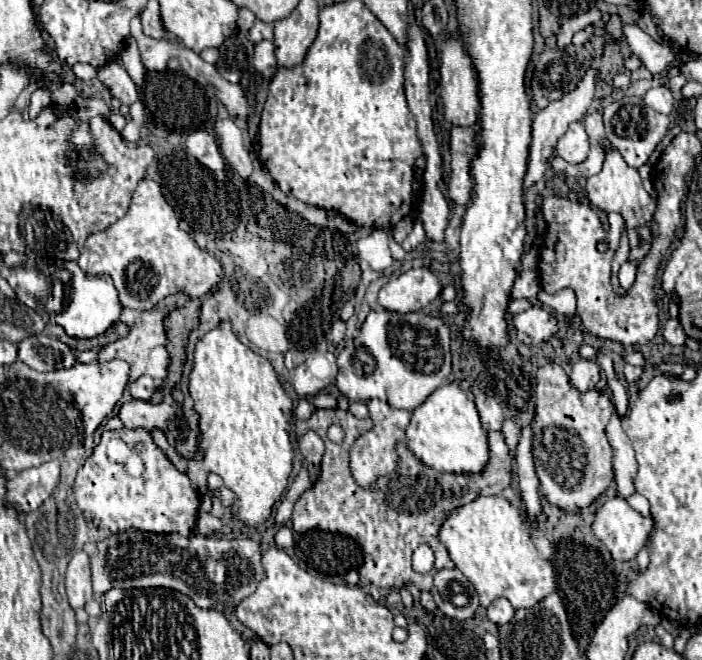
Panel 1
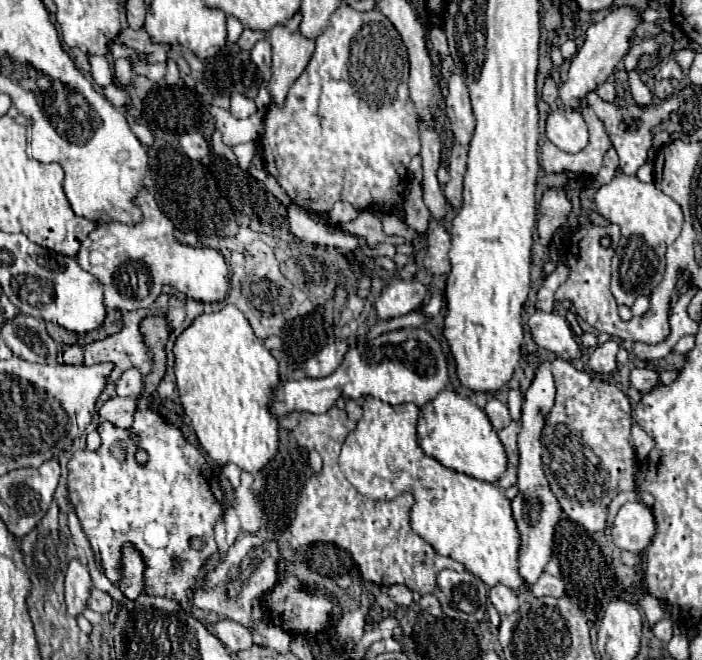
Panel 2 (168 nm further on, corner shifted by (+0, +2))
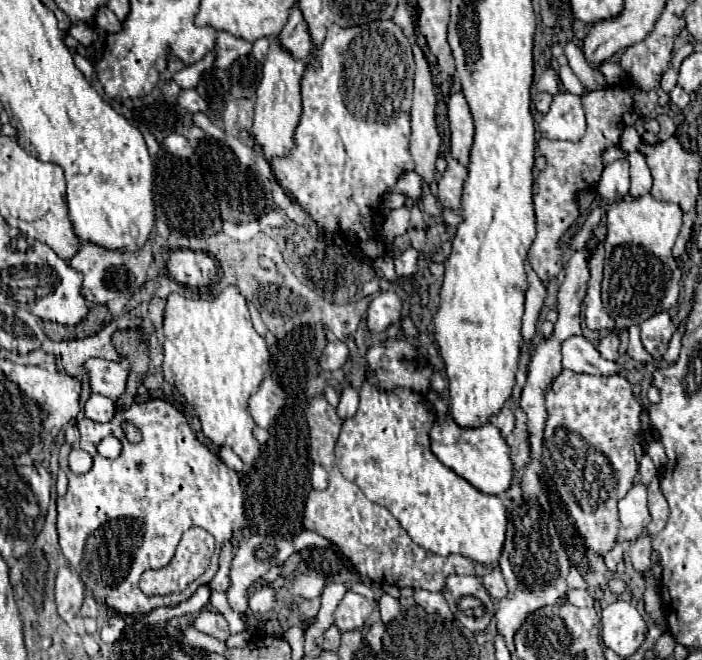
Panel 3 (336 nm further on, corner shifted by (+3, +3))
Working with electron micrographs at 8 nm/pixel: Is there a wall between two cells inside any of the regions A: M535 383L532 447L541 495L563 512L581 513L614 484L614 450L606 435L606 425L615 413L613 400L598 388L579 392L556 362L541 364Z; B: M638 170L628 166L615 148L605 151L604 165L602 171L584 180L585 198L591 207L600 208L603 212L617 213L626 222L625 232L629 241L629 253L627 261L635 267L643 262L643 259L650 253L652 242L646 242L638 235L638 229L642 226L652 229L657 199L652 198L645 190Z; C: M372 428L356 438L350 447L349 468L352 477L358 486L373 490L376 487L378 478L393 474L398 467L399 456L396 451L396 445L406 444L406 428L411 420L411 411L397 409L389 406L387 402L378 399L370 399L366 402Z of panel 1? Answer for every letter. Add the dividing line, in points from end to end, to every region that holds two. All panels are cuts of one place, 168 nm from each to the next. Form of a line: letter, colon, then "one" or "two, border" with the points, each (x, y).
A: one
B: one
C: one

